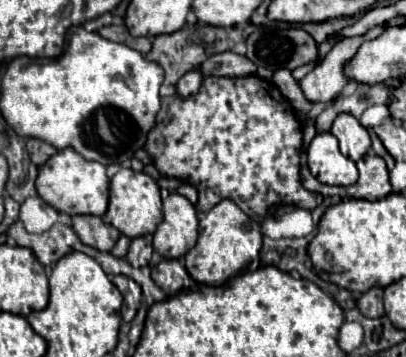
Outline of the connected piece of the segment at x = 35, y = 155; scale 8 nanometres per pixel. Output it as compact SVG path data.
M27 138L27 152L35 166L43 166L57 152L57 148L39 138Z

